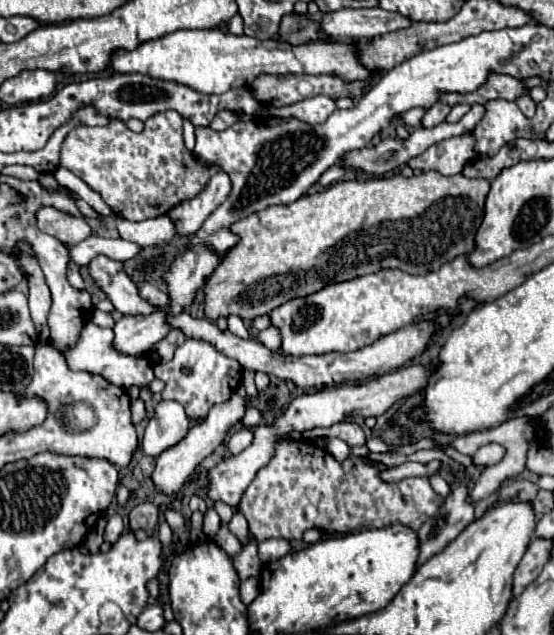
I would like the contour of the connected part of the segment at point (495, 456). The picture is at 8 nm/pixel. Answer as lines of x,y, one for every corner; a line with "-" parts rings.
488,443
488,445
484,445
484,447
480,447
480,449
476,451
476,455
472,457
472,461
474,461
476,465
480,465
480,467
492,467
492,465
500,463
504,455
506,455
506,449
504,449
502,445
498,445
498,443

